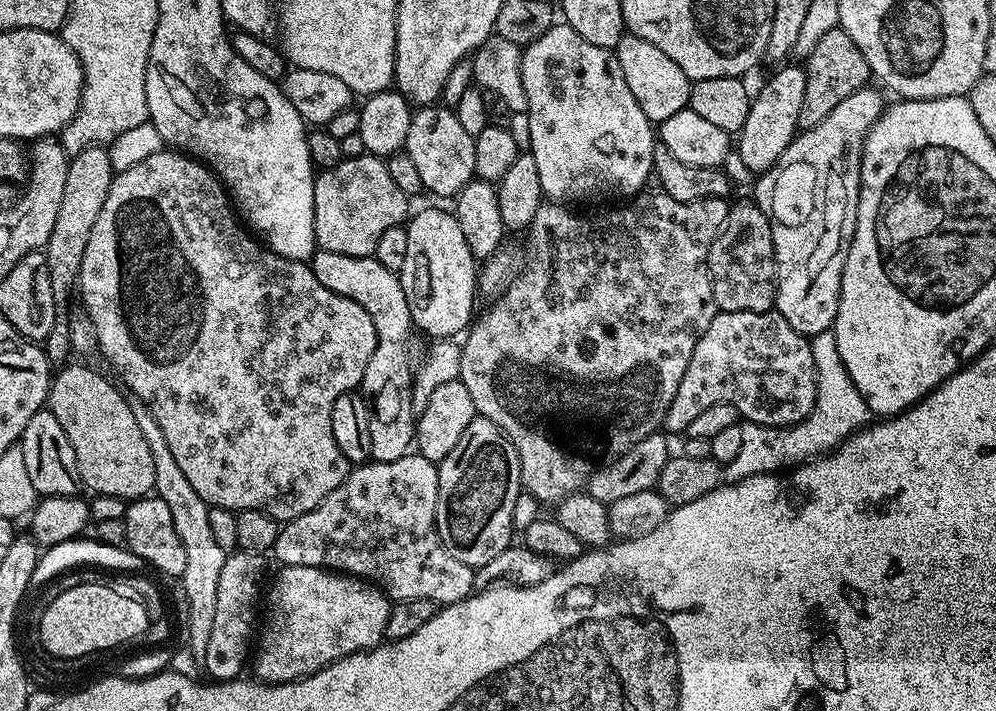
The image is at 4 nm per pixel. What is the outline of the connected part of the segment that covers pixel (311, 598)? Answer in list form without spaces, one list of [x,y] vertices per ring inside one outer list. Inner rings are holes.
[[[284,566],[279,570],[281,572],[276,576],[276,585],[272,588],[272,613],[265,624],[263,621],[258,636],[258,651],[254,656],[255,675],[263,683],[285,684],[301,680],[343,656],[374,648],[384,640],[386,618],[390,618],[392,604],[389,597],[375,584],[361,580],[358,576],[314,566]]]

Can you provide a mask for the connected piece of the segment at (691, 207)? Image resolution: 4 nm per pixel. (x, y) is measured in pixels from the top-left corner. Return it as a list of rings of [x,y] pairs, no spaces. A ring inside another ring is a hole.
[[[653,190],[652,193],[650,192],[647,194],[637,194],[625,203],[628,204],[625,208],[616,208],[613,212],[606,213],[605,216],[594,217],[593,220],[588,216],[579,216],[576,213],[579,211],[563,204],[555,202],[541,204],[538,214],[534,214],[534,222],[526,229],[528,248],[526,244],[526,259],[523,261],[520,273],[512,279],[508,289],[497,300],[491,301],[485,307],[488,309],[481,316],[479,313],[475,317],[474,323],[467,329],[466,335],[460,344],[460,381],[466,386],[466,391],[469,392],[471,400],[474,402],[476,415],[486,417],[490,422],[494,422],[494,426],[498,426],[503,430],[504,437],[514,446],[514,450],[520,459],[520,482],[523,491],[533,495],[541,505],[547,506],[549,504],[549,506],[555,506],[567,496],[573,496],[574,493],[581,491],[587,485],[588,479],[590,479],[592,473],[596,471],[601,462],[626,454],[626,450],[630,450],[630,446],[642,442],[642,438],[646,438],[651,432],[657,431],[663,425],[666,410],[670,410],[670,402],[674,402],[674,394],[678,394],[678,382],[682,382],[682,374],[686,374],[686,366],[690,362],[690,354],[694,354],[694,346],[698,346],[698,342],[706,334],[706,326],[710,326],[712,319],[716,317],[718,309],[714,302],[714,290],[711,289],[711,278],[708,273],[708,255],[710,254],[711,244],[720,231],[723,230],[724,224],[727,221],[730,207],[729,201],[715,196],[709,200],[699,200],[698,202],[678,202],[662,191]]]

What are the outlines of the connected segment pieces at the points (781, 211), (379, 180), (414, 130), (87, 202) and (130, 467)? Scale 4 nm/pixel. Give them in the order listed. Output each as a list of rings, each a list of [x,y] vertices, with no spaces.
[[[872,86],[859,88],[846,98],[833,112],[822,118],[818,126],[803,129],[790,146],[778,158],[769,172],[763,173],[756,184],[754,201],[769,219],[773,232],[776,255],[776,302],[775,311],[780,313],[794,330],[809,338],[827,333],[835,325],[840,301],[842,270],[850,242],[854,238],[856,211],[860,197],[860,163],[868,131],[884,113],[883,100]]]
[[[365,154],[358,158],[344,159],[336,168],[325,168],[314,182],[314,234],[317,249],[346,254],[347,256],[372,256],[382,234],[391,228],[399,228],[409,219],[409,197],[398,190],[394,178],[390,178],[387,163],[381,157]]]
[[[424,106],[413,111],[410,134],[406,134],[403,151],[410,154],[414,167],[422,178],[424,192],[455,198],[476,176],[474,142],[476,137],[466,134],[455,111],[445,106]]]
[[[91,144],[69,159],[66,190],[62,190],[62,206],[58,206],[58,219],[54,221],[54,230],[50,230],[46,245],[50,282],[54,286],[57,305],[64,306],[71,296],[73,299],[74,285],[80,278],[82,254],[86,254],[86,242],[90,242],[90,230],[94,230],[94,222],[98,222],[98,214],[102,214],[106,194],[110,194],[113,175],[107,147]]]
[[[84,362],[76,363],[80,364],[69,363],[64,366],[69,368],[53,375],[46,404],[66,430],[70,446],[74,446],[81,485],[87,491],[89,488],[89,493],[110,494],[129,502],[149,495],[156,486],[154,458],[150,458],[150,446],[146,446],[146,438],[142,438],[142,430],[134,422],[129,397],[102,373],[87,368]]]

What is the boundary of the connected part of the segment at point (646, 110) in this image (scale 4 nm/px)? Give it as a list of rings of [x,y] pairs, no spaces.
[[[626,34],[614,49],[616,61],[620,64],[622,74],[626,78],[626,86],[630,86],[630,94],[634,94],[634,102],[642,106],[642,114],[658,126],[666,118],[678,114],[678,110],[688,107],[690,90],[693,81],[686,74],[682,74],[678,62],[673,62],[658,46],[646,42],[646,38]]]

